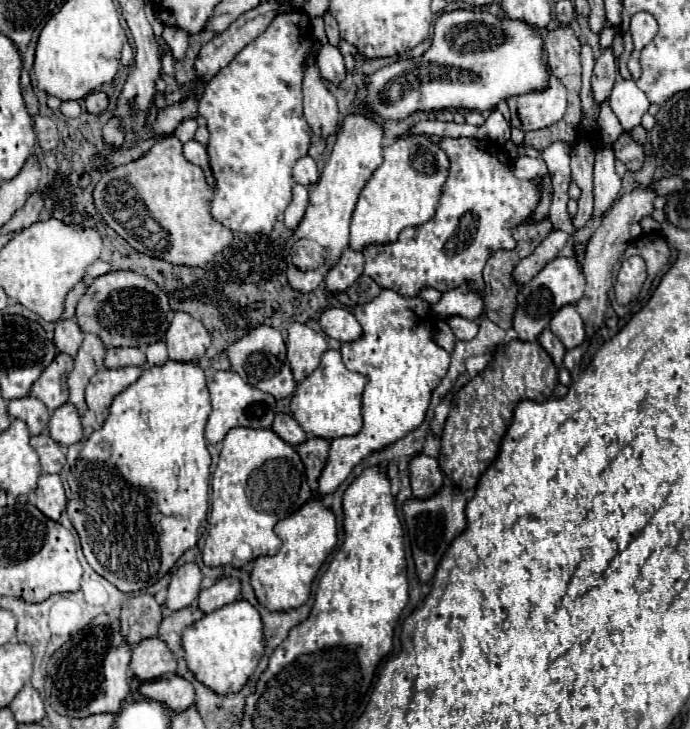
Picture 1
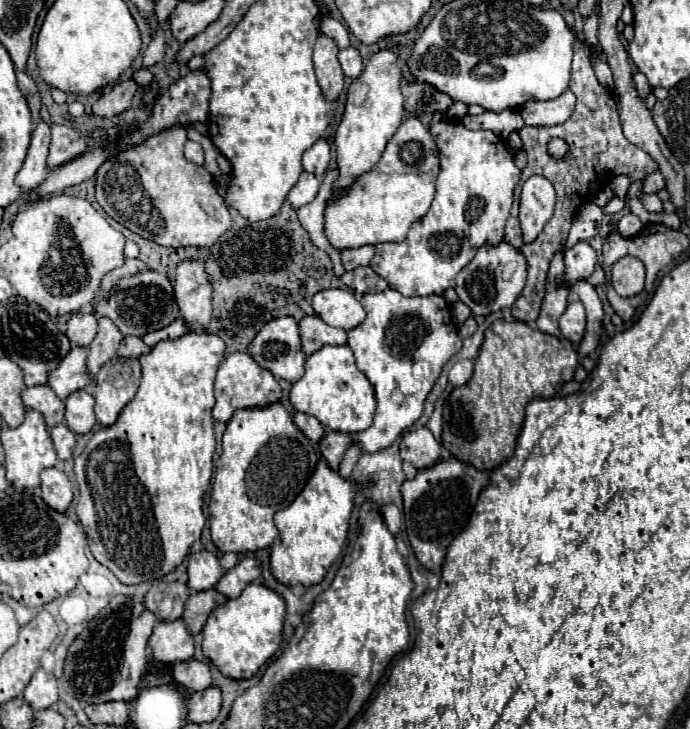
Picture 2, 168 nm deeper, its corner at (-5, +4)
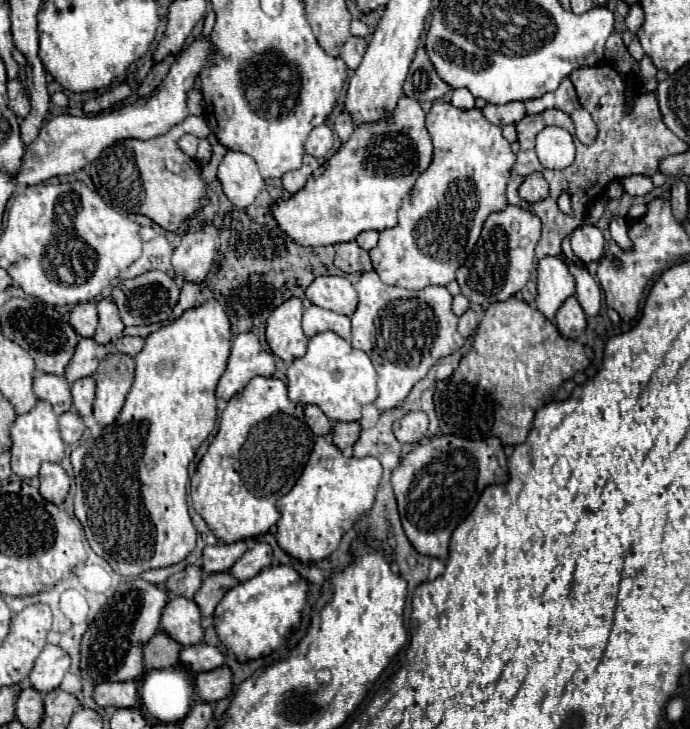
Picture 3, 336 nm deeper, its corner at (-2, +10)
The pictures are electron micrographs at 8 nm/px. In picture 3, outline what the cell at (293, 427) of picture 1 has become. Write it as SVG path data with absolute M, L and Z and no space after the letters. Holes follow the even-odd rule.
M305 405L305 421L307 421L307 425L311 427L311 431L313 431L315 435L325 437L327 433L331 433L333 421L329 419L329 423L327 423L325 413L323 413L317 405Z

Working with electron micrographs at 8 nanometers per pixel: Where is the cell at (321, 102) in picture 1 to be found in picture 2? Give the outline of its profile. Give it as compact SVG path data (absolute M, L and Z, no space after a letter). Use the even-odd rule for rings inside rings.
M324 33L318 35L314 45L314 69L318 75L318 83L326 99L336 99L342 93L344 73L338 63L338 45L334 39Z

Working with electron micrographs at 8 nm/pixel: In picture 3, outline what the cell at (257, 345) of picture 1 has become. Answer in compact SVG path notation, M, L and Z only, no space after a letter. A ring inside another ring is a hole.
M293 297L283 305L279 305L267 319L265 339L273 355L277 355L283 361L291 363L303 357L307 349L309 339L301 331L301 317L303 317L303 305L299 299Z

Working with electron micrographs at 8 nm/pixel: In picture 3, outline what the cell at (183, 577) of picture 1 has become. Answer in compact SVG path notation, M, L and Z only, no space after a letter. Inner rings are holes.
M245 541L231 543L231 545L213 545L203 549L203 571L205 573L225 573L231 565L245 553Z

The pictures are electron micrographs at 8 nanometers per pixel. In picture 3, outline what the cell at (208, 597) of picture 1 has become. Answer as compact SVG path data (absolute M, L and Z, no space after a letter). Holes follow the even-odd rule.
M255 543L249 551L243 553L241 559L237 559L229 573L237 581L247 581L255 577L259 571L263 571L267 565L271 565L271 547L267 543Z

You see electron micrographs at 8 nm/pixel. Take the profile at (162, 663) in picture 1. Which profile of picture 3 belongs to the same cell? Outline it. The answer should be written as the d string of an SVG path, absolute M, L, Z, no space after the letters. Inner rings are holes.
M171 597L161 613L161 629L183 647L199 643L203 639L203 629L195 601Z

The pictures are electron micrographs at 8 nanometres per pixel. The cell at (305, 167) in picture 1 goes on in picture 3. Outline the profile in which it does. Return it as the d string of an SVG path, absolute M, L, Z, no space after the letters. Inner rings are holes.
M319 125L315 127L309 137L307 137L307 143L305 143L305 153L315 157L315 159L325 159L329 149L333 147L333 133L327 125Z

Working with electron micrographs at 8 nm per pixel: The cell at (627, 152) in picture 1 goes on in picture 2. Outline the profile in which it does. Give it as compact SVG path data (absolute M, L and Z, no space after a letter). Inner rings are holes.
M578 47L574 53L574 61L572 61L572 77L570 77L570 91L576 95L578 103L576 109L572 113L572 117L562 123L562 125L554 125L554 127L522 127L520 139L524 143L524 151L528 155L528 165L522 169L522 177L520 183L514 189L514 197L520 197L520 189L522 183L532 177L532 175L544 175L554 187L556 187L556 211L552 215L552 219L546 223L546 227L542 229L542 233L532 241L532 243L524 243L522 241L522 231L520 231L520 223L518 223L518 203L512 205L510 211L510 219L506 223L506 243L512 243L514 247L518 247L526 259L528 259L528 279L526 279L526 287L522 291L522 295L518 297L518 301L510 307L512 317L524 323L532 323L536 321L538 313L540 313L540 305L544 299L544 283L546 283L546 273L548 273L548 265L554 257L554 253L562 247L562 243L568 237L568 229L572 223L574 213L590 201L592 197L592 183L604 185L608 183L608 179L616 177L616 175L626 175L630 181L642 181L646 175L650 175L652 171L658 169L658 163L654 163L654 159L650 159L648 153L644 153L640 147L632 145L620 127L620 119L618 119L618 111L616 111L616 101L614 95L610 91L606 91L606 87L602 87L594 75L594 69L590 65L590 59L586 57L584 47ZM554 137L562 137L568 141L570 145L570 155L562 157L562 159L552 159L546 153L546 145L550 139Z

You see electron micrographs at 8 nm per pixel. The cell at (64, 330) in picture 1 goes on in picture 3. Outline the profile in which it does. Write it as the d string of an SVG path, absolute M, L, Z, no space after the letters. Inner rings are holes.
M79 303L69 313L69 325L81 337L93 337L97 329L97 307L95 303Z

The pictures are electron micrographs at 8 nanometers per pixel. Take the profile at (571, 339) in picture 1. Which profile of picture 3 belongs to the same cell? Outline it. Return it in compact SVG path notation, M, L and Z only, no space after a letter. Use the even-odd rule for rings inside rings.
M569 297L559 307L555 323L557 323L557 329L561 331L561 335L567 339L577 339L585 331L585 327L587 327L585 313L583 313L583 309L575 297Z

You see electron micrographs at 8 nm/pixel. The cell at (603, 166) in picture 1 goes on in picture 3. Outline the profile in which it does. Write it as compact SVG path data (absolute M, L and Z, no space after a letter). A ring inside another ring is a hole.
M543 257L537 263L537 311L549 321L567 297L575 293L575 281L559 257Z

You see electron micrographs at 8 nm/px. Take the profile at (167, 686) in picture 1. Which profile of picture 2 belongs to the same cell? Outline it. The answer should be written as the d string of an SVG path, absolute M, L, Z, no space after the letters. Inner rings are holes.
M196 659L176 663L172 667L172 675L174 675L174 681L178 685L182 685L190 693L204 691L204 689L208 689L212 685L210 667L206 663L202 663L202 661L196 661Z

